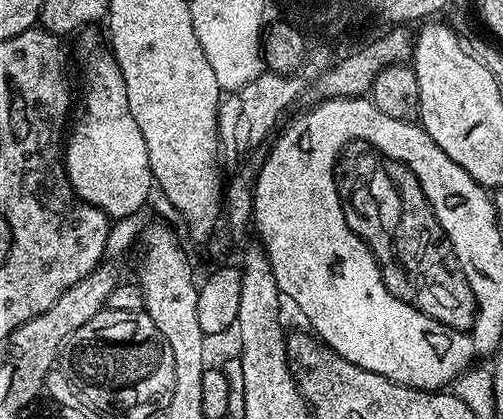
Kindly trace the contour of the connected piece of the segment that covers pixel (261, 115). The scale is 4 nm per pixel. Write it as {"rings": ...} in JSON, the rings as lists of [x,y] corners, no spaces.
{"rings":[[[263,70],[239,92],[227,95],[218,105],[218,142],[223,153],[243,154],[260,146],[267,139],[278,120],[278,115],[304,92],[301,75]]]}

